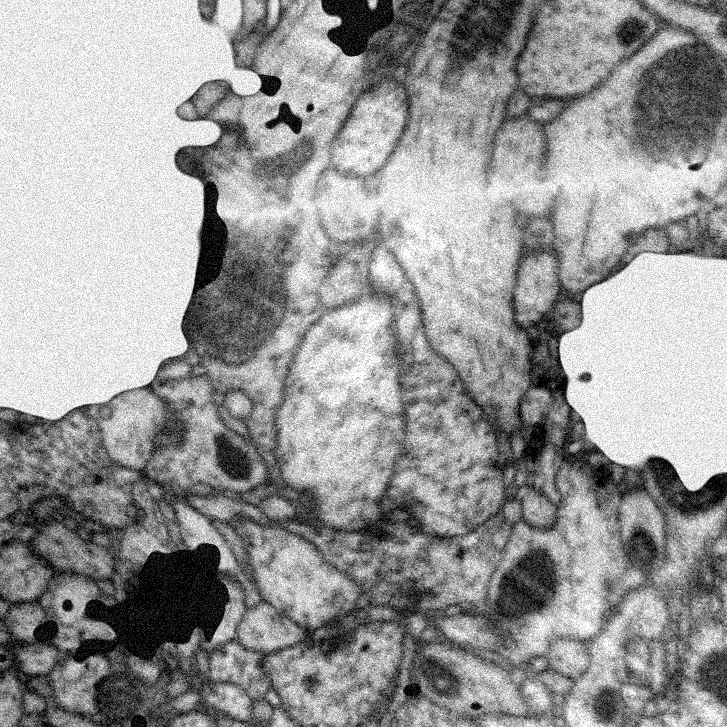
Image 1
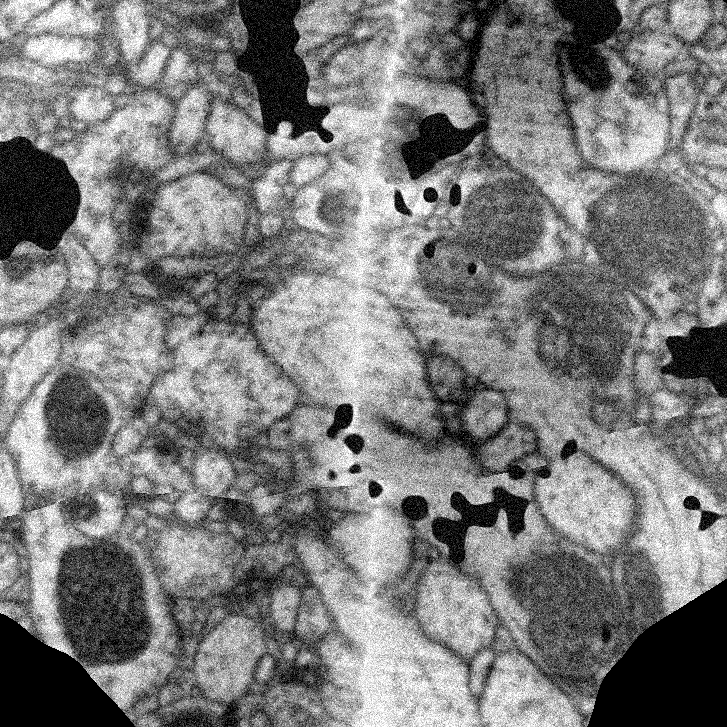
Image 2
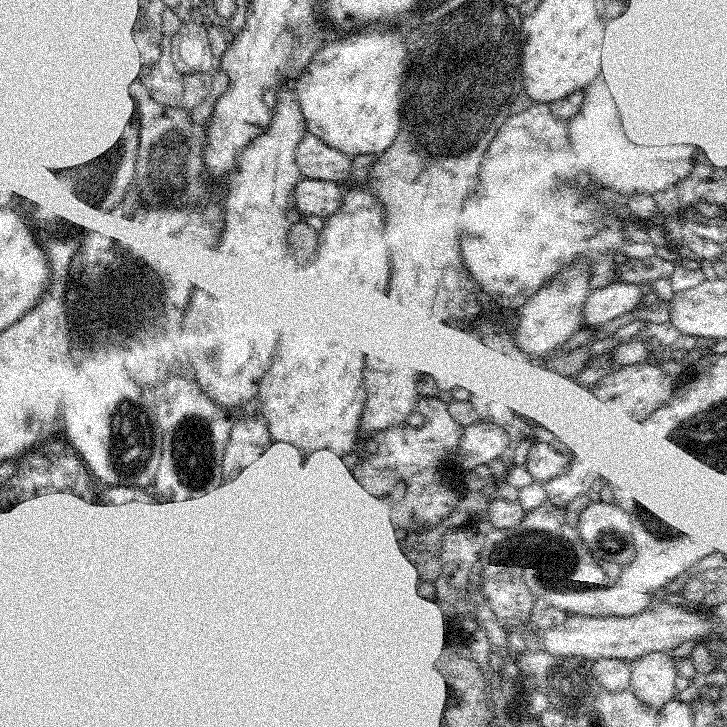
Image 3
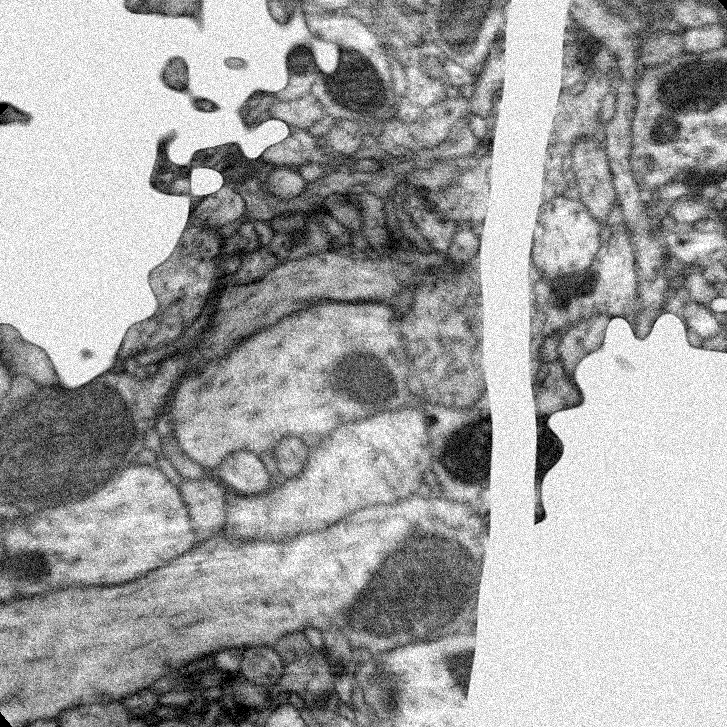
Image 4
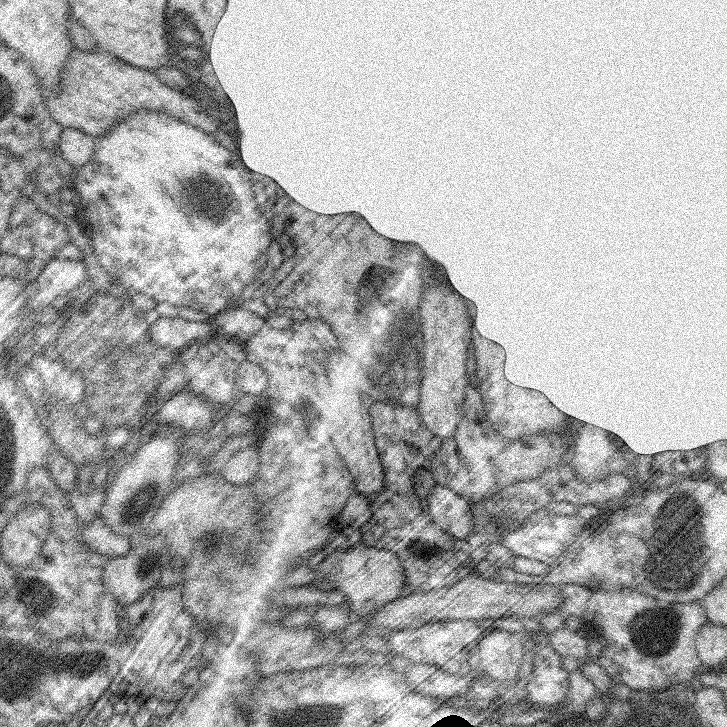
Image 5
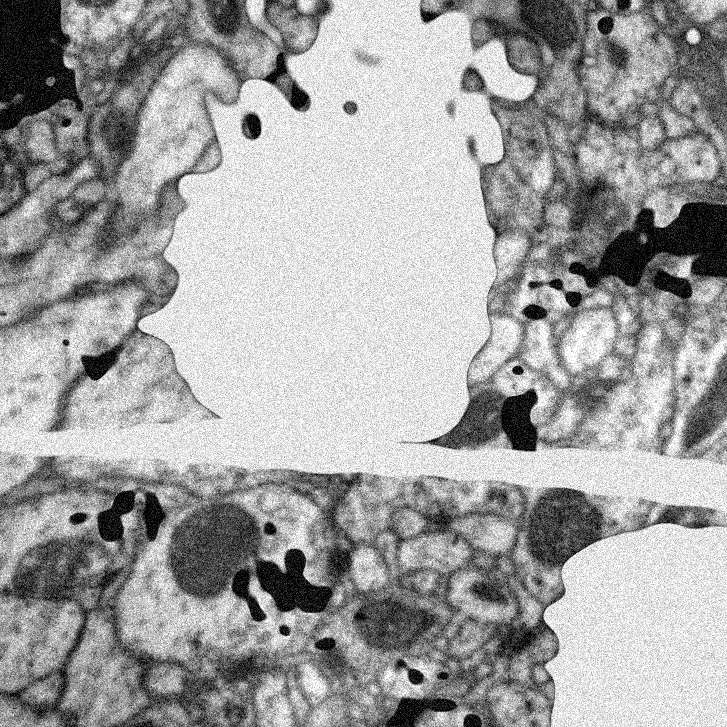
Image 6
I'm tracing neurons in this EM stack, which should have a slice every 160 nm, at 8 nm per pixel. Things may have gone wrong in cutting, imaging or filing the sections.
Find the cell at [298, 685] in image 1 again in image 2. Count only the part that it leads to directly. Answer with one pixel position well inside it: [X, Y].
[131, 144]

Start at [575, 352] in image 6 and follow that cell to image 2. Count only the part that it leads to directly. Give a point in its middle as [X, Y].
[195, 216]

